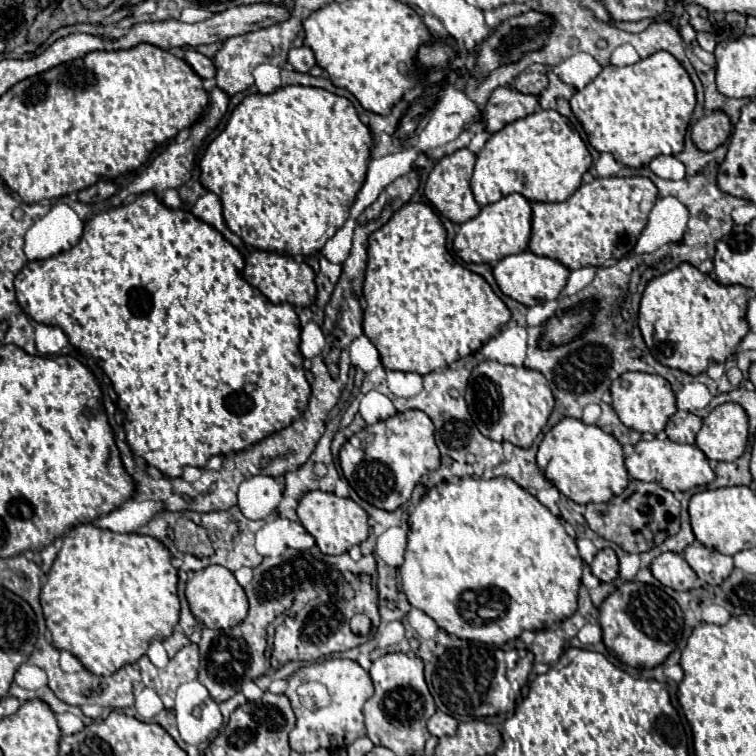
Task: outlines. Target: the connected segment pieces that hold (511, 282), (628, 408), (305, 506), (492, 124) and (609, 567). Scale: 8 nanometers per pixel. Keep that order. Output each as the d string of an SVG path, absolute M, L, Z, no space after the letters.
M529 250L513 254L513 256L505 256L503 260L499 260L499 264L493 268L493 276L501 288L501 292L513 300L517 300L519 304L525 306L535 306L547 300L557 300L561 290L565 288L569 270L559 264L557 260L545 258L545 256L537 256Z
M625 372L611 384L611 406L617 412L619 420L627 426L637 430L639 434L651 432L657 434L665 428L667 420L675 414L675 394L671 390L671 384L657 376L657 374L645 374L645 372Z
M307 492L297 506L297 516L303 528L315 538L315 544L323 554L343 554L369 536L367 512L361 506L357 506L351 498L339 498L331 492Z
M499 88L491 94L483 108L483 124L489 134L501 130L505 124L511 124L527 114L531 114L537 106L535 96L525 96L515 90Z
M603 548L597 552L595 560L591 562L591 572L593 576L597 576L601 582L613 582L617 578L617 556L611 548Z

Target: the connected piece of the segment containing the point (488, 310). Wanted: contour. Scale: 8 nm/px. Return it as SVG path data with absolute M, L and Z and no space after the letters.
M409 202L401 206L391 220L369 236L369 258L363 282L363 298L367 302L363 316L363 332L381 354L385 370L429 374L447 368L453 362L477 352L485 340L493 338L501 324L505 326L511 312L491 286L475 272L463 268L445 246L445 228L431 206Z

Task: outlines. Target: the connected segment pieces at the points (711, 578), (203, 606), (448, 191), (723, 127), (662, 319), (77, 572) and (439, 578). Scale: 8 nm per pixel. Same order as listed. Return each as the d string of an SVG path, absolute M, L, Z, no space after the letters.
M693 542L683 552L685 562L693 568L699 580L707 584L721 584L733 570L733 558L719 554L717 550L709 550L699 542Z
M207 566L203 570L197 570L191 574L187 586L185 586L185 596L191 608L191 614L203 622L207 628L233 628L243 618L247 616L247 598L243 588L237 584L235 576L223 568L223 566Z
M467 148L457 150L453 154L447 154L435 162L435 166L425 182L425 188L423 188L425 198L439 210L439 214L443 214L445 218L449 218L455 224L463 224L463 222L475 218L481 210L481 206L475 202L473 192L469 188L473 166L475 166L475 154L469 152Z
M711 112L699 118L691 128L691 140L701 152L711 152L721 146L731 134L731 122L723 112Z
M681 264L675 270L653 278L640 300L637 325L643 334L643 340L657 362L669 368L683 370L687 374L701 374L713 362L725 362L739 346L741 338L749 332L747 320L747 288L743 286L723 286L715 282L709 274L699 272L691 264Z
M91 524L73 526L65 534L39 600L53 646L71 652L89 672L99 676L111 676L115 670L137 662L147 652L151 640L171 636L179 620L177 570L171 566L169 550L151 536L115 534Z
M465 476L431 487L411 510L405 562L399 576L409 604L431 616L441 630L457 638L503 646L519 638L523 630L541 630L571 616L577 610L581 570L583 560L575 540L537 498L505 476L491 480Z

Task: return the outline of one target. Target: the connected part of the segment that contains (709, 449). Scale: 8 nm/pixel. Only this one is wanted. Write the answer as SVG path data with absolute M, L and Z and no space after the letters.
M721 404L703 420L697 446L709 460L733 462L747 446L747 428L747 414L739 404Z

